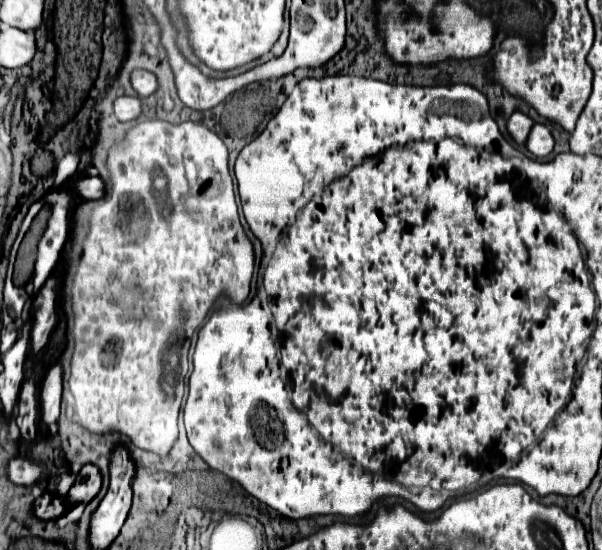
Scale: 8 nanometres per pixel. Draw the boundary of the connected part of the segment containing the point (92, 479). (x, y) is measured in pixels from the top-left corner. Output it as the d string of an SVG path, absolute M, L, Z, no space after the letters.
M92 464L82 466L82 470L76 474L76 482L70 488L68 496L66 496L66 508L74 508L78 504L88 504L100 490L102 486L102 476L100 470Z

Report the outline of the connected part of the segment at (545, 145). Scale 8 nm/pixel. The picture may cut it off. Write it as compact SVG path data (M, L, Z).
M536 122L536 124L532 126L532 130L530 130L528 138L526 138L526 148L528 148L528 152L532 152L532 154L538 156L538 158L544 158L544 156L548 156L548 154L552 152L552 148L554 148L554 138L552 138L552 134L546 130L544 124Z

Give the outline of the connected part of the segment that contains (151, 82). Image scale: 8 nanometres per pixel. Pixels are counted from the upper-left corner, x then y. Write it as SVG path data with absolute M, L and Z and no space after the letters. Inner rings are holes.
M134 70L130 74L130 82L140 98L146 98L156 90L156 76L152 76L152 72L146 70Z

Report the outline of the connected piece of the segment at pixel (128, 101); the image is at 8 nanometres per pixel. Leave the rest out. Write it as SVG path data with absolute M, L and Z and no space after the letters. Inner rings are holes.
M120 96L114 100L114 114L120 122L130 122L140 114L140 98Z

